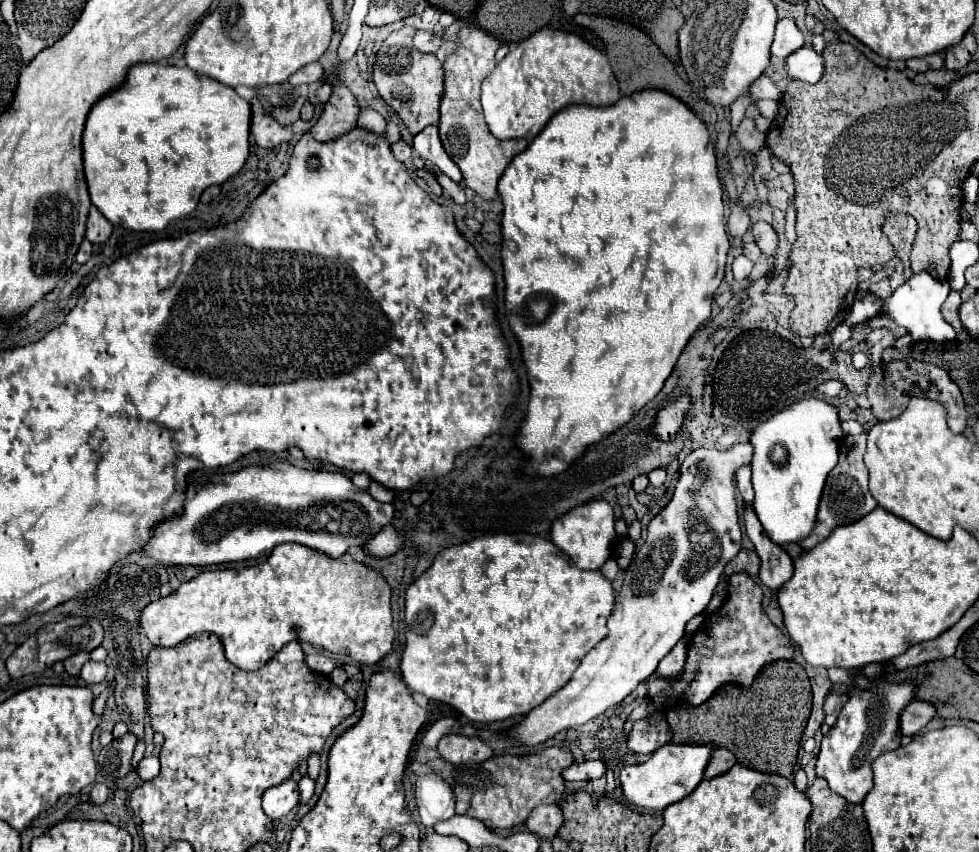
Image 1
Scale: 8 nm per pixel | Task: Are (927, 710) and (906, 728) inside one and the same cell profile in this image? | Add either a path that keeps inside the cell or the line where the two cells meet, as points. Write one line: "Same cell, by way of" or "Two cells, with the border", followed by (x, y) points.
Same cell, by way of (920, 721)

